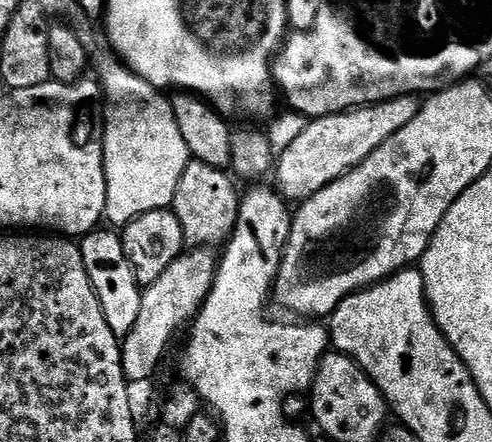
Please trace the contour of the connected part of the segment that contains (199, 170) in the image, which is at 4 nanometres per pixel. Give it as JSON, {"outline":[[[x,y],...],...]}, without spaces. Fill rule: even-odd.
{"outline":[[[191,159],[180,178],[180,186],[176,186],[176,194],[172,205],[172,211],[176,214],[176,218],[180,218],[180,226],[184,226],[184,238],[191,249],[210,250],[213,244],[222,246],[229,241],[230,234],[234,231],[238,221],[238,206],[240,203],[240,192],[234,189],[233,183],[235,184],[235,181],[229,171],[204,166],[204,162]]]}

